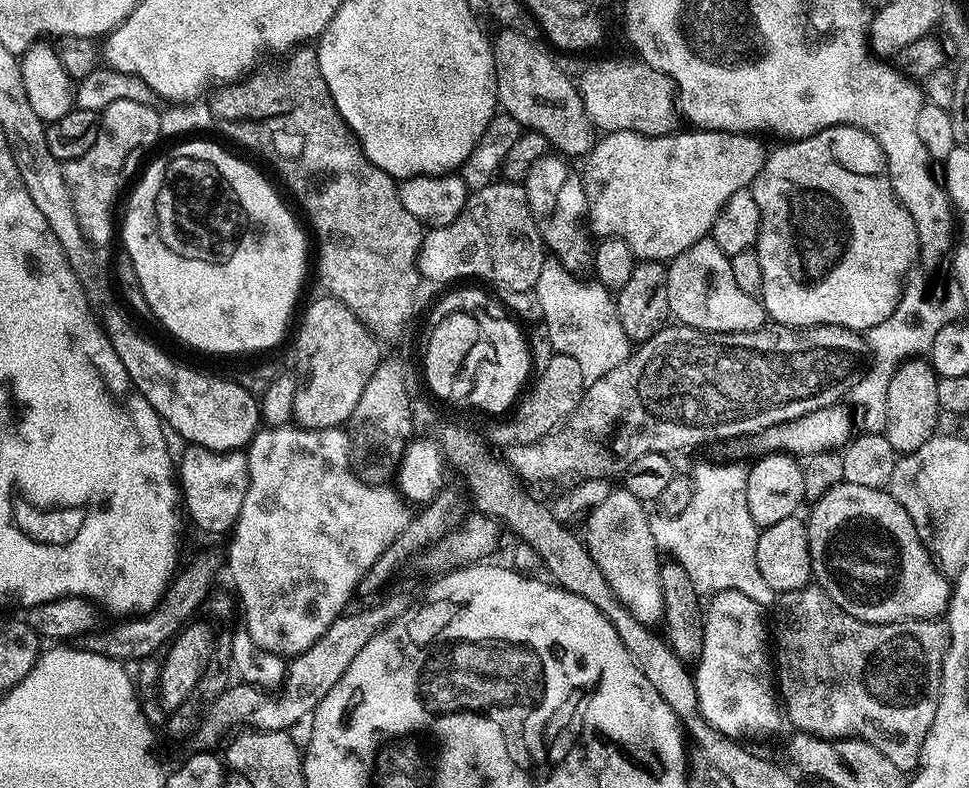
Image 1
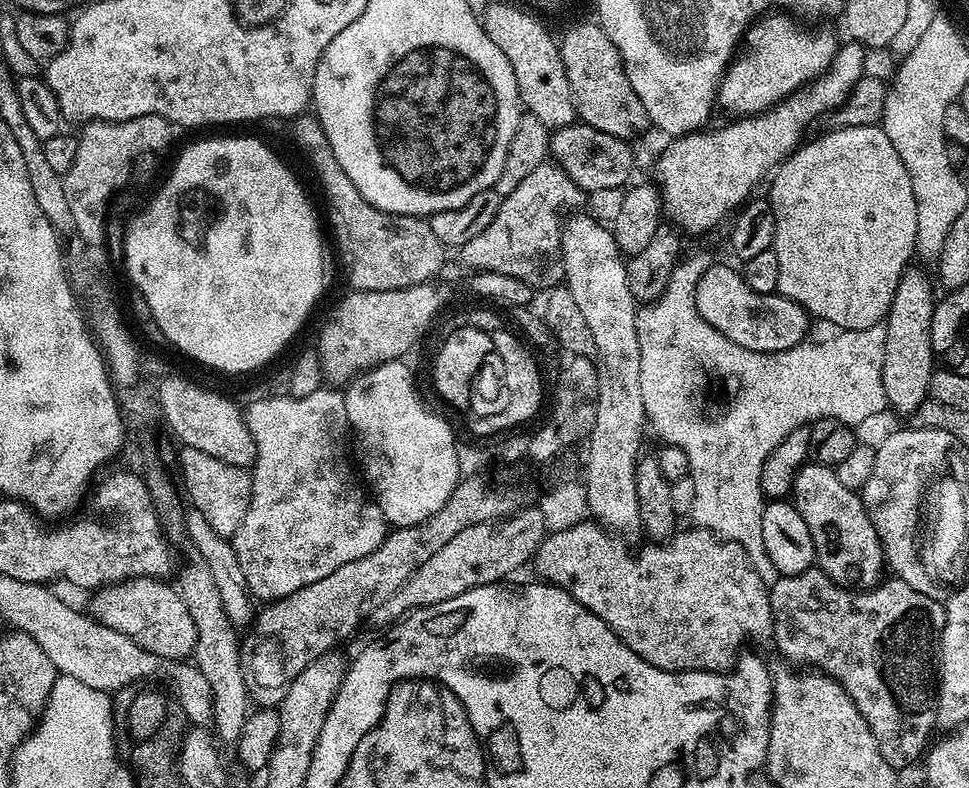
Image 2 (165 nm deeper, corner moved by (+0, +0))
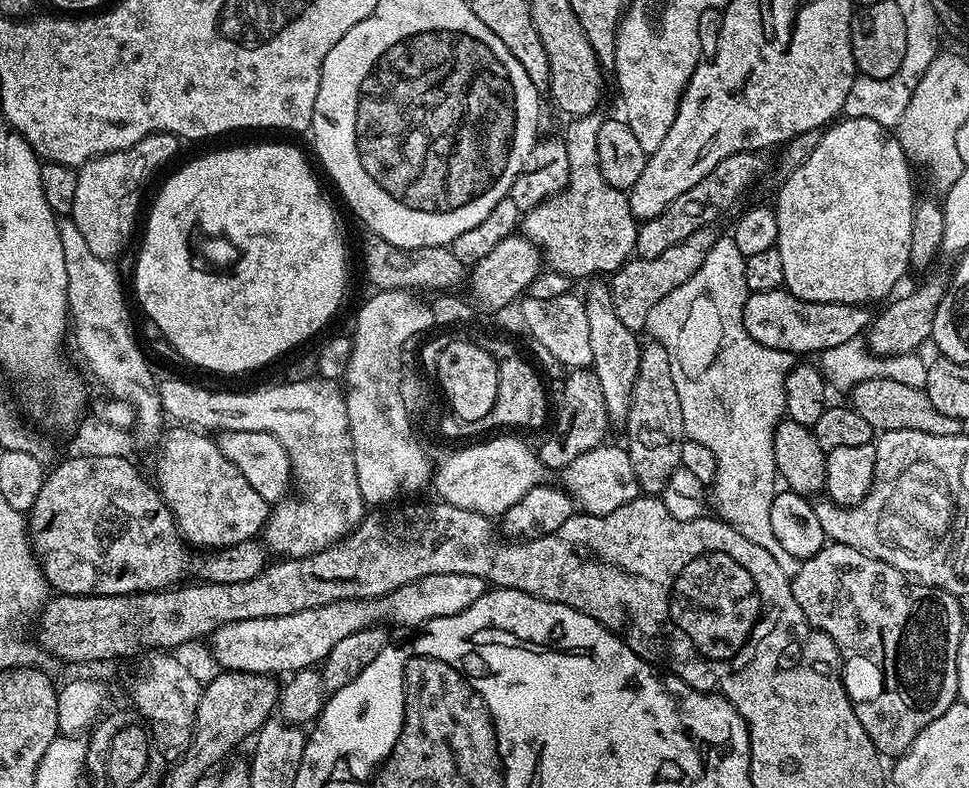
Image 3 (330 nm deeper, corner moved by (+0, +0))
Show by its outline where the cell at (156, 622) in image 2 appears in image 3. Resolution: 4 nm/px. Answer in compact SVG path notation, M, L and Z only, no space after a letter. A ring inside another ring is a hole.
M426 574L414 582L406 582L406 586L398 586L385 596L370 598L369 600L343 600L330 602L321 608L298 610L298 614L282 614L274 618L243 619L242 622L230 622L212 633L209 642L212 652L221 669L225 671L240 671L250 673L291 674L300 672L303 668L316 668L323 665L324 659L334 650L334 645L342 642L349 634L356 634L358 630L375 628L377 626L393 626L401 624L404 628L415 629L434 618L446 618L450 614L460 614L466 606L472 606L482 598L484 592L489 591L487 580L478 578L478 574Z

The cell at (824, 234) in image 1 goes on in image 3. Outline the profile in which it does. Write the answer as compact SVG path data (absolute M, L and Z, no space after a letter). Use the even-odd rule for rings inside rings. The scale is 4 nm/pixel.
M847 117L833 123L821 135L814 152L801 165L787 173L788 181L780 188L776 196L774 211L778 218L778 238L776 249L782 254L782 274L784 288L798 298L810 302L838 302L839 304L859 304L872 306L875 300L887 301L893 295L896 283L910 272L912 259L910 258L910 226L912 225L912 209L916 206L917 197L912 196L912 172L910 161L904 155L899 140L889 129L872 122L869 118Z

